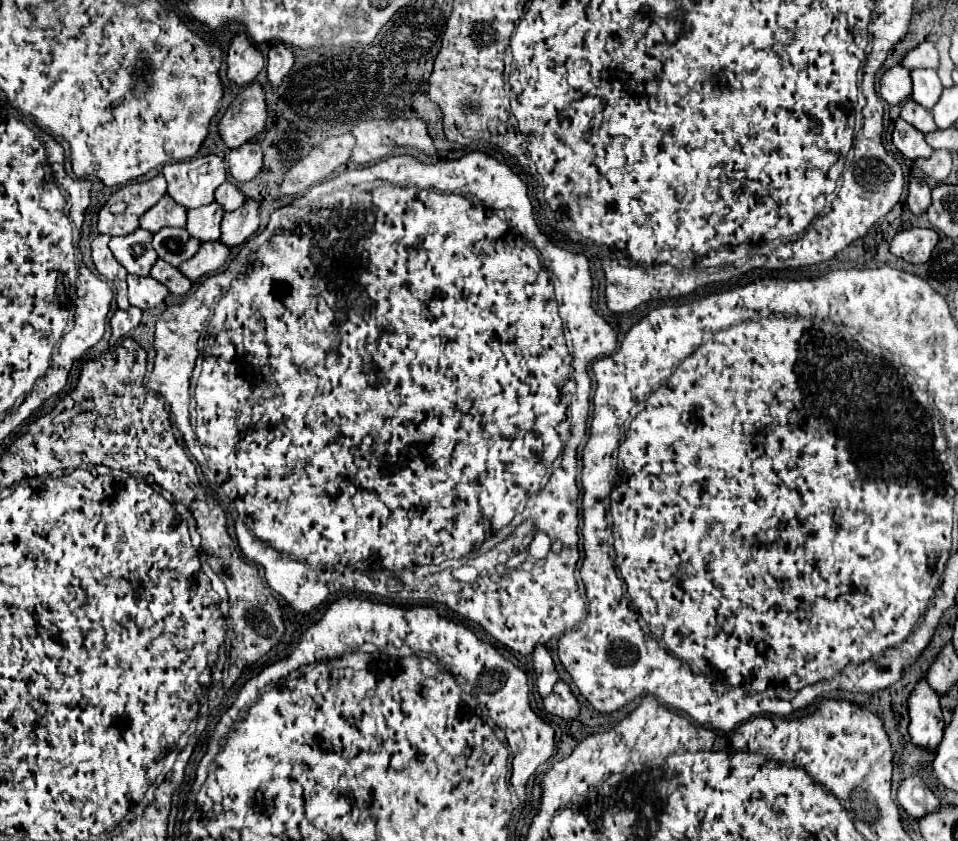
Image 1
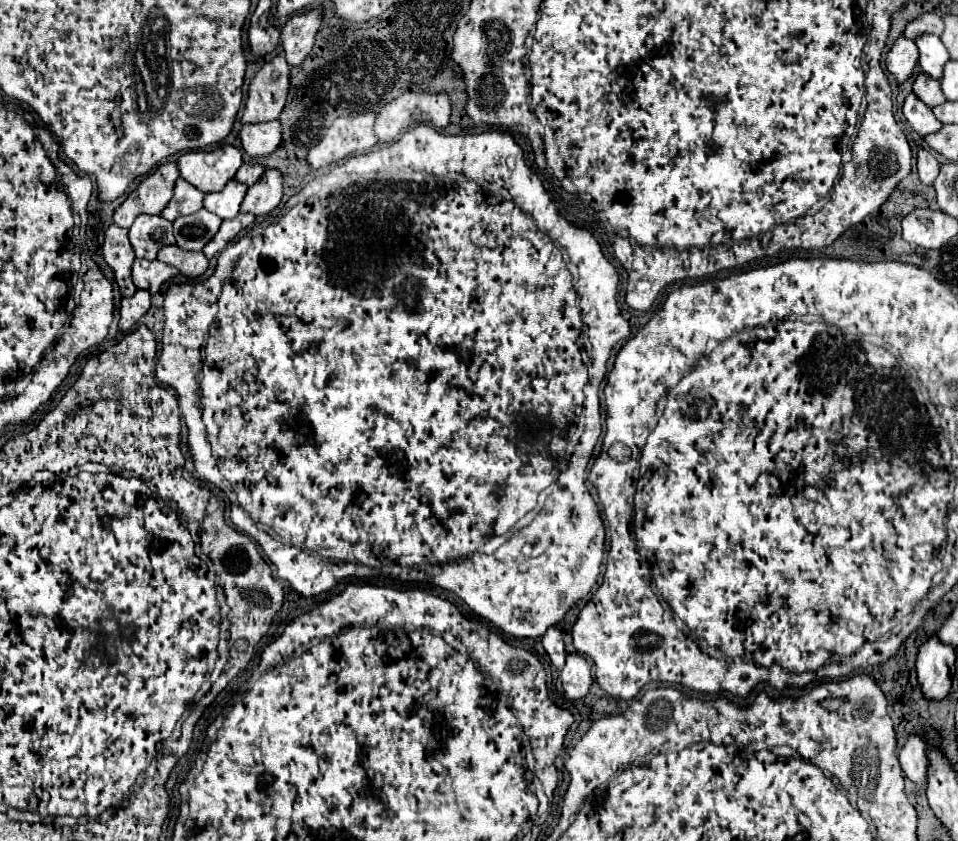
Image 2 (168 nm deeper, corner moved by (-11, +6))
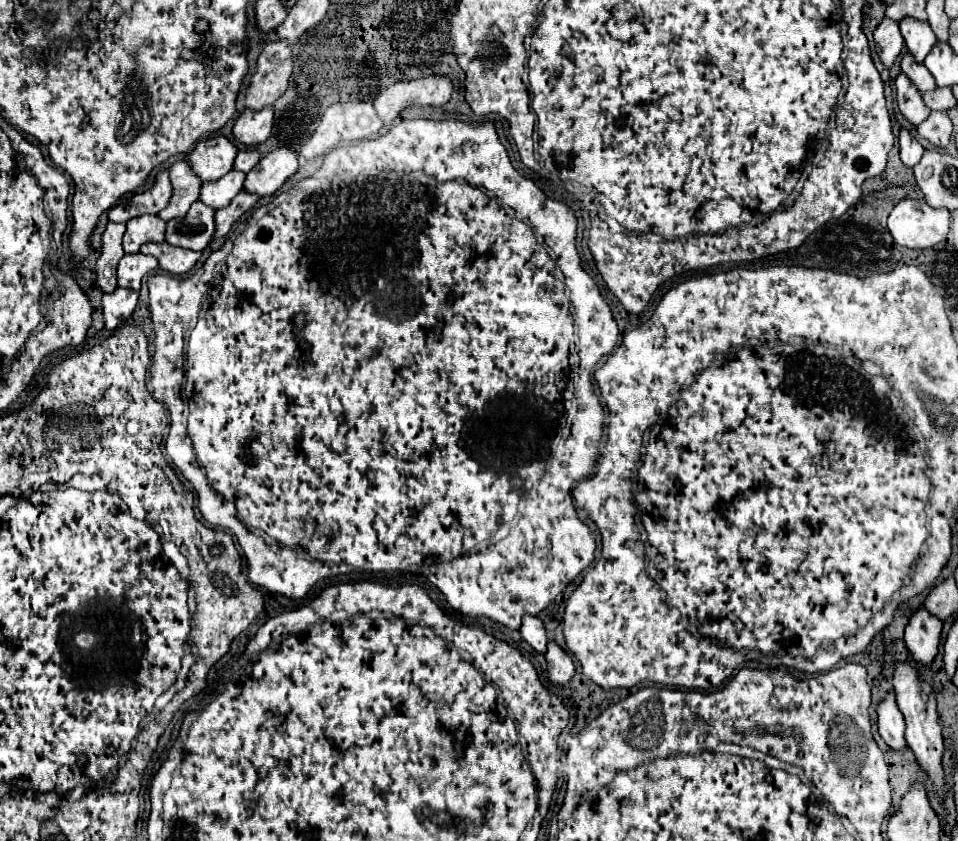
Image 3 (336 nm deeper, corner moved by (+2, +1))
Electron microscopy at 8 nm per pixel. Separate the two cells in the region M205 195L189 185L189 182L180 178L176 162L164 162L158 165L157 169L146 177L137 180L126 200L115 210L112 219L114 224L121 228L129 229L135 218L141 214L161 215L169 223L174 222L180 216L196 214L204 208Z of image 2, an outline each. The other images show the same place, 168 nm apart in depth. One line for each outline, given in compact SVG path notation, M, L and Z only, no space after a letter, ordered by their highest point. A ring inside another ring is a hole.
M164 162L146 177L137 180L126 200L115 210L114 224L129 229L141 214L161 215L161 211L173 197L180 173L176 162Z
M179 177L174 187L173 197L161 211L161 216L172 223L180 216L196 214L204 208L204 198L205 195L195 189L195 186L189 185L189 182Z

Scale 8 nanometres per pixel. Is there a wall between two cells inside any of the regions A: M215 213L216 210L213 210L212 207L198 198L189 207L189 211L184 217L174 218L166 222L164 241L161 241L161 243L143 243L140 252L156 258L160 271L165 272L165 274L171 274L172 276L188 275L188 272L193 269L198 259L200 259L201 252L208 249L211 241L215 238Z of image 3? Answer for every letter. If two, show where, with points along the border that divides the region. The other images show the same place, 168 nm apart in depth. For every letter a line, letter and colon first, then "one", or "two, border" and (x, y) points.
A: two, border (165, 240), (176, 246), (200, 252)

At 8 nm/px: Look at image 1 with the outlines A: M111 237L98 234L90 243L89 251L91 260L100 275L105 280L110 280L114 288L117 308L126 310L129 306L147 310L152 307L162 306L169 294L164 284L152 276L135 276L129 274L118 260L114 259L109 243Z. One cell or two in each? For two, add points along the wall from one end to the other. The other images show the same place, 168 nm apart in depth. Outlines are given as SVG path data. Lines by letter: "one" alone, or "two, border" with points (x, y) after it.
A: two, border (128, 273), (125, 276), (125, 282), (126, 297), (130, 304)

